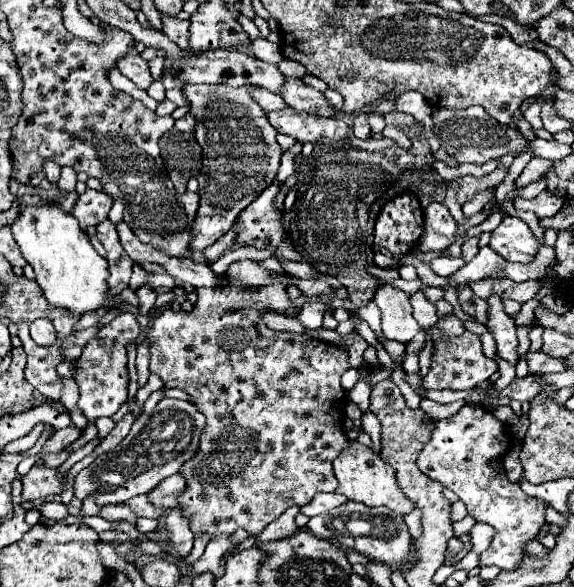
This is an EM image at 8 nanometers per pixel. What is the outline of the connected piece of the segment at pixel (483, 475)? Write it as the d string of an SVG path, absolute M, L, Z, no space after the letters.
M463 406L455 416L439 420L431 434L431 442L423 448L417 458L419 470L427 474L431 480L441 482L449 490L453 490L459 500L467 506L467 512L475 516L477 522L487 522L495 528L495 536L491 546L481 554L481 566L499 566L501 570L517 568L517 560L525 556L525 542L535 538L545 524L545 502L539 498L527 496L519 484L511 484L505 476L505 470L497 466L497 458L501 458L511 444L511 432L505 424L501 424L485 406Z

